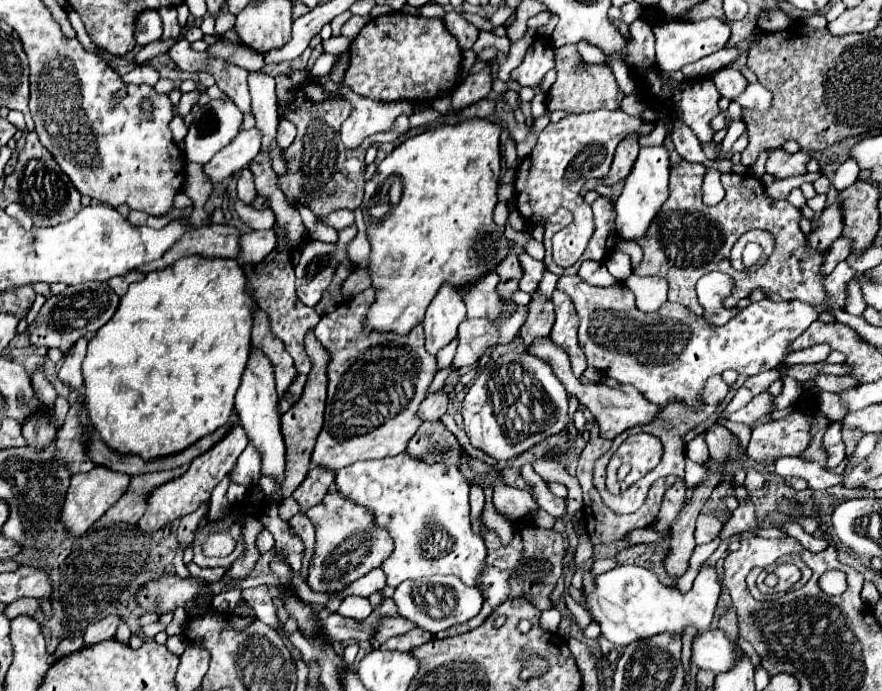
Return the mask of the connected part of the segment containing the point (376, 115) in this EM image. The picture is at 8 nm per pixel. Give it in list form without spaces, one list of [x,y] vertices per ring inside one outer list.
[[[343,53],[329,77],[337,85],[339,93],[353,107],[351,115],[341,125],[341,139],[347,149],[355,149],[361,145],[361,141],[365,137],[383,133],[383,131],[391,131],[393,123],[399,115],[403,115],[403,113],[409,115],[409,103],[407,101],[385,103],[385,101],[365,99],[365,97],[351,93],[351,89],[343,87],[343,75],[347,71],[347,65],[349,65],[349,59],[347,59],[347,53]]]

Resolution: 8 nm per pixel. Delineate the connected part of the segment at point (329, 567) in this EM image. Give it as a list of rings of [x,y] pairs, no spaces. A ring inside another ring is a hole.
[[[327,493],[325,499],[307,511],[307,517],[315,525],[315,553],[309,565],[307,585],[313,591],[339,591],[355,579],[363,577],[371,569],[379,567],[391,553],[393,541],[385,529],[377,529],[373,515],[345,499],[341,493]]]

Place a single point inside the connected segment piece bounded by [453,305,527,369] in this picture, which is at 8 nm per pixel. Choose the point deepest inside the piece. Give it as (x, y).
(476, 336)

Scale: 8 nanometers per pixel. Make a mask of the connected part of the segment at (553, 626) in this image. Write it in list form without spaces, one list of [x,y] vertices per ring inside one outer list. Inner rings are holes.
[[[551,607],[551,609],[543,611],[539,625],[541,625],[541,629],[543,629],[543,631],[551,631],[551,633],[557,633],[559,621],[561,621],[561,613],[559,613],[555,607]]]

